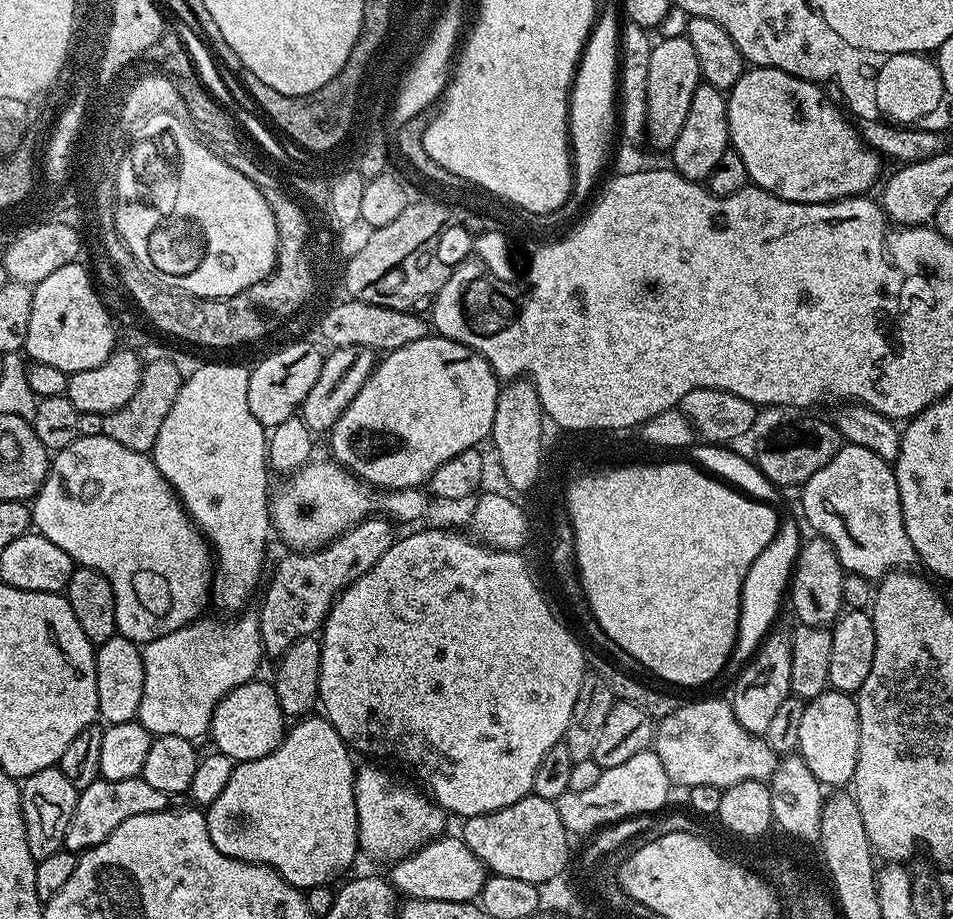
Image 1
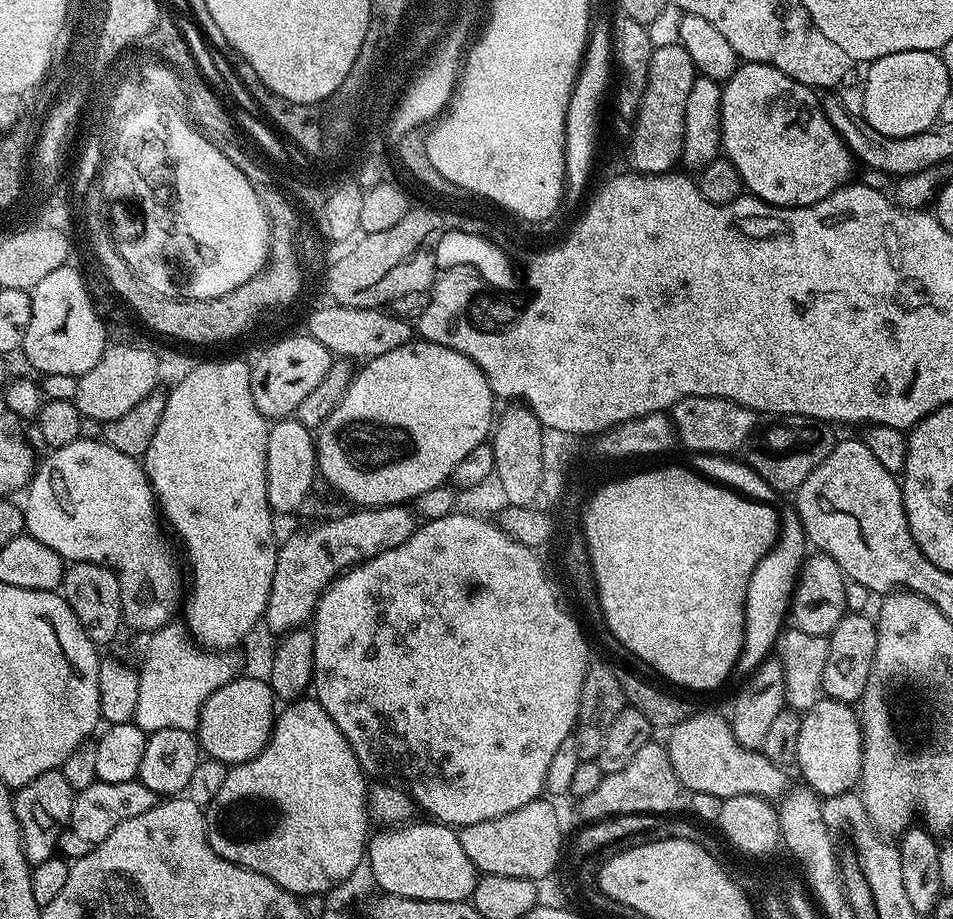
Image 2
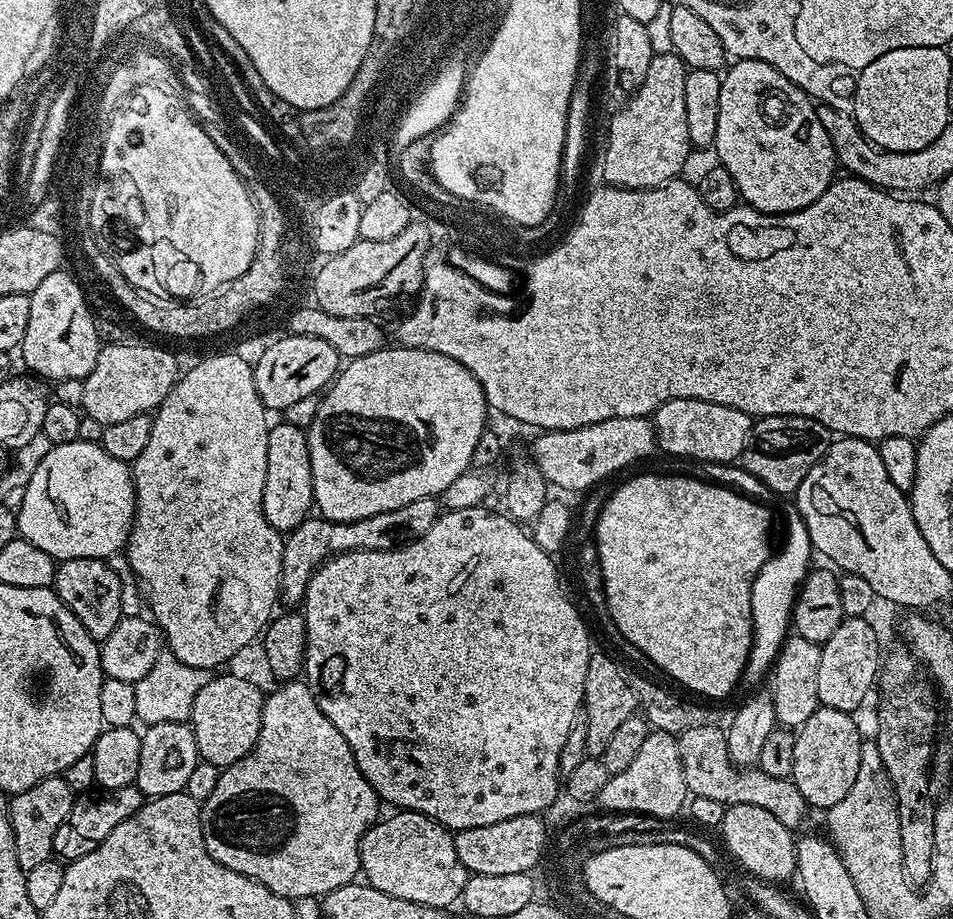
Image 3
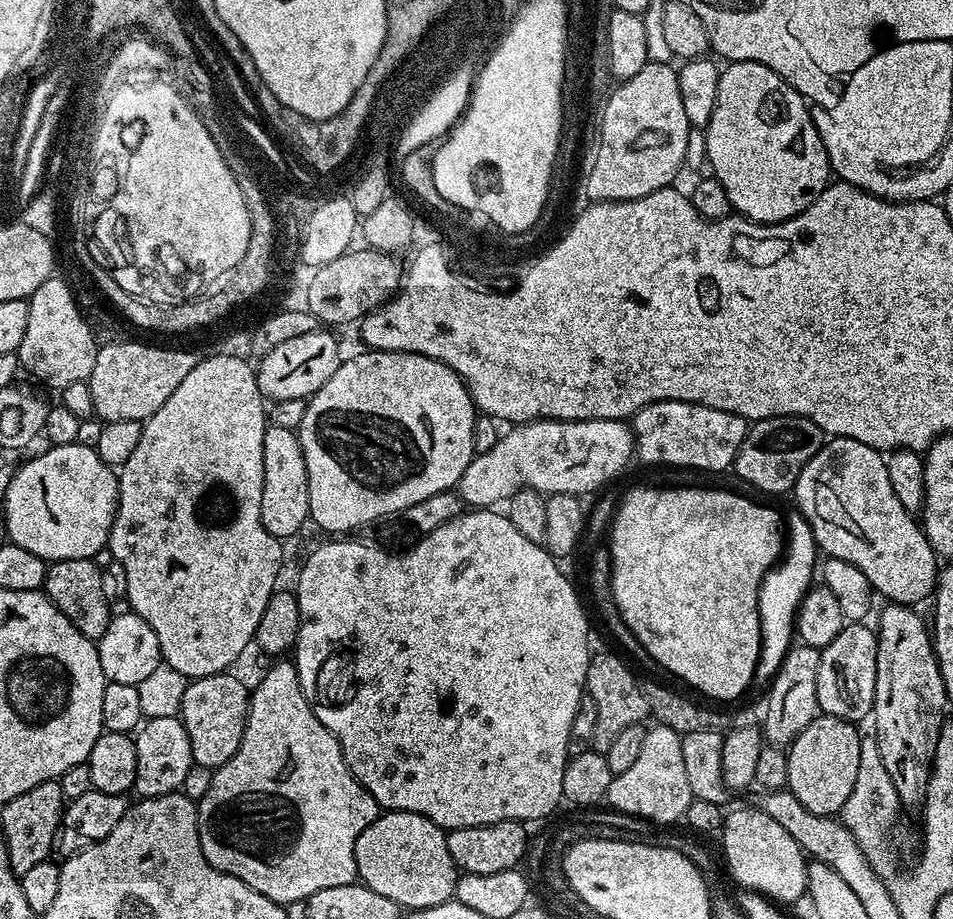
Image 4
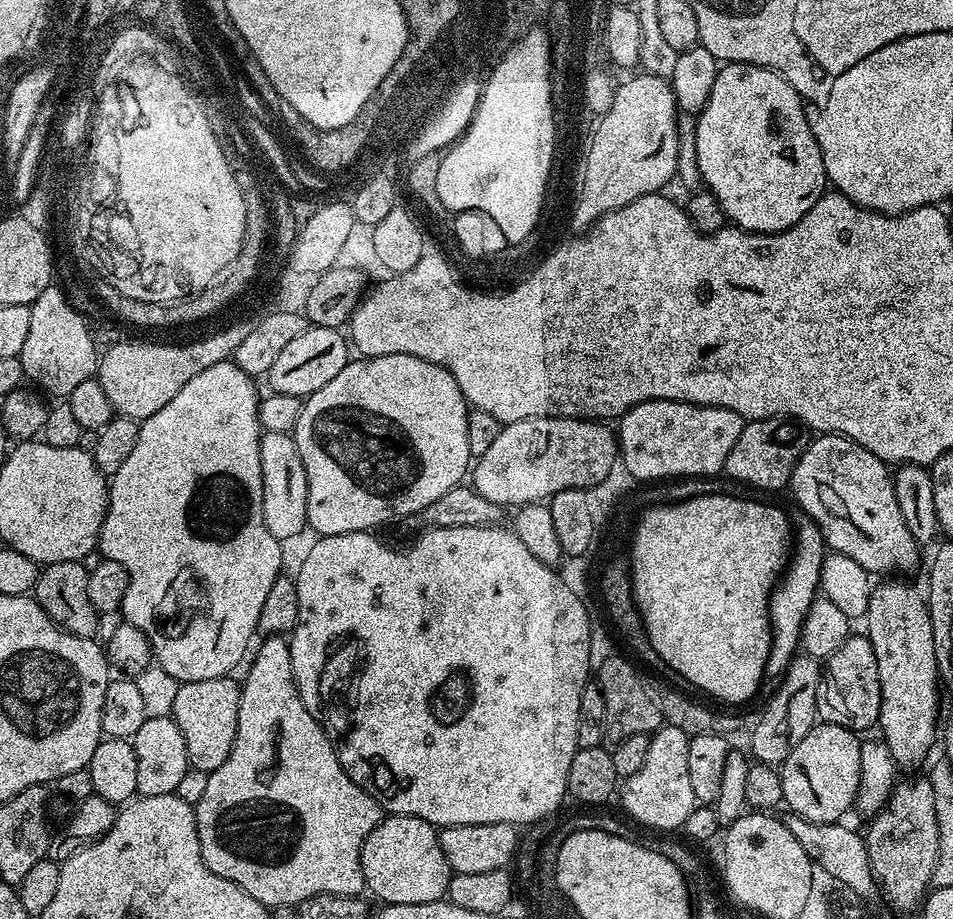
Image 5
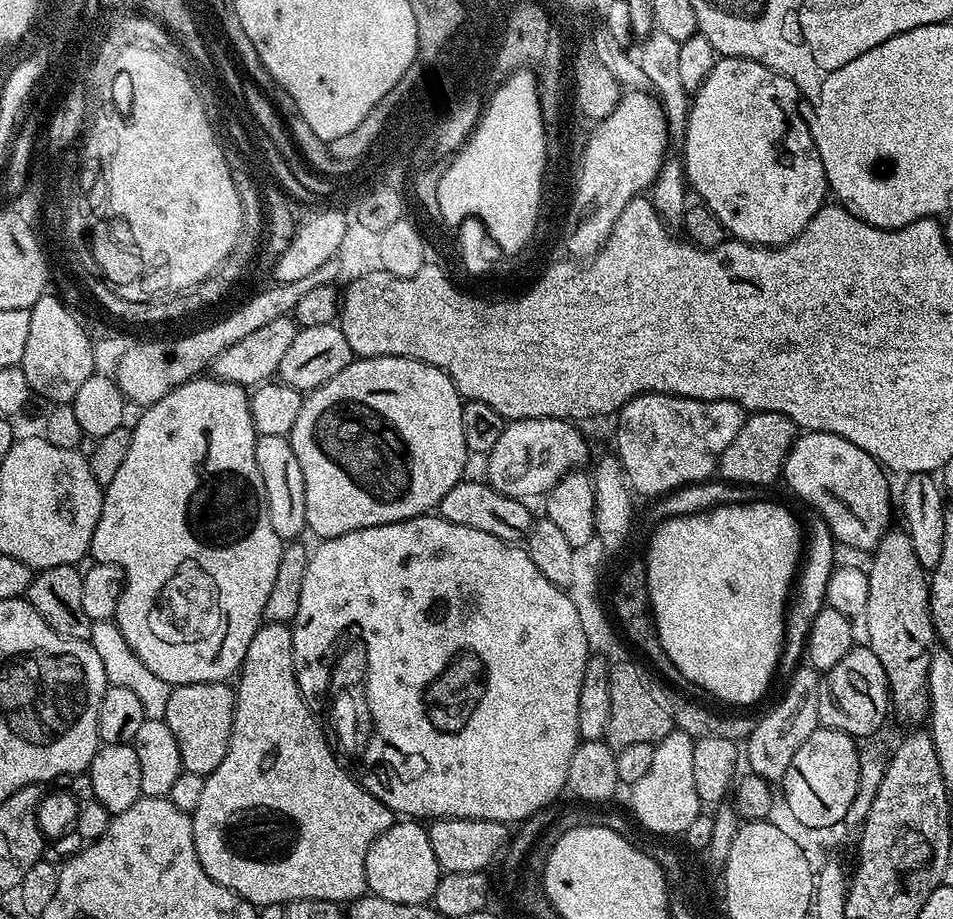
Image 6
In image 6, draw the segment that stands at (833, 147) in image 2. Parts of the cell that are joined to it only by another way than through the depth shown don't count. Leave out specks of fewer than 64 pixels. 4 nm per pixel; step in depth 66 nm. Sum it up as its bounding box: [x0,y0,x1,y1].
[682,56,830,248]

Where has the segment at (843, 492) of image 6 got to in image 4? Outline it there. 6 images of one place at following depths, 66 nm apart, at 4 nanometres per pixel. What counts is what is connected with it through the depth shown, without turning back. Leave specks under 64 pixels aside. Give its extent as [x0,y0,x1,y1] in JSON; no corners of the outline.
[794,436,936,606]

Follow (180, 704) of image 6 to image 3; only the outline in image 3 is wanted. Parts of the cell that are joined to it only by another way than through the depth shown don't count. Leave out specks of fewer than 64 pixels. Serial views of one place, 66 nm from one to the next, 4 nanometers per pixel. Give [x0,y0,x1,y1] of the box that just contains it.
[190,675,265,770]

